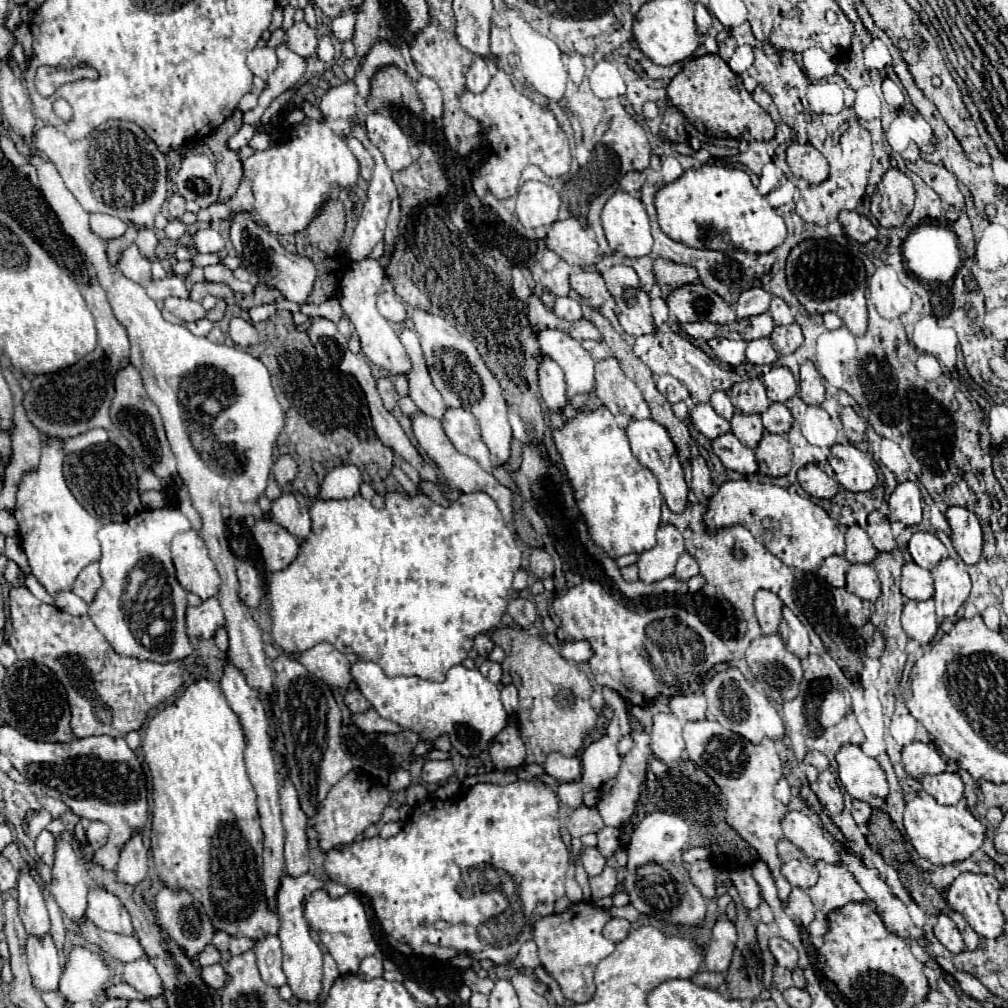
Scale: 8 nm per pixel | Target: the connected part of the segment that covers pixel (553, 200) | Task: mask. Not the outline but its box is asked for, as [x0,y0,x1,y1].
[516,180,560,228]

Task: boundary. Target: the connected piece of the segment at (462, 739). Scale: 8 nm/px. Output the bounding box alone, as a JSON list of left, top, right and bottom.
[352,662,508,756]

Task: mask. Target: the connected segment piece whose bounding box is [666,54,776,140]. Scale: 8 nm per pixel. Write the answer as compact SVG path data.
M704 54L700 58L694 58L690 60L674 78L672 82L668 84L666 88L666 94L670 98L670 102L696 126L702 126L710 136L716 136L716 138L722 138L722 136L730 136L730 138L740 138L746 130L750 132L750 140L770 140L774 138L774 132L776 132L776 126L770 118L770 114L760 108L752 96L746 92L746 88L742 86L742 80L730 70L730 66L718 56L718 54Z

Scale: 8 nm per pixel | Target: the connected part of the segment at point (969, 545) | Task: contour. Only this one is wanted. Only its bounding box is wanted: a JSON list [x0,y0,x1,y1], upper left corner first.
[946,506,982,564]

